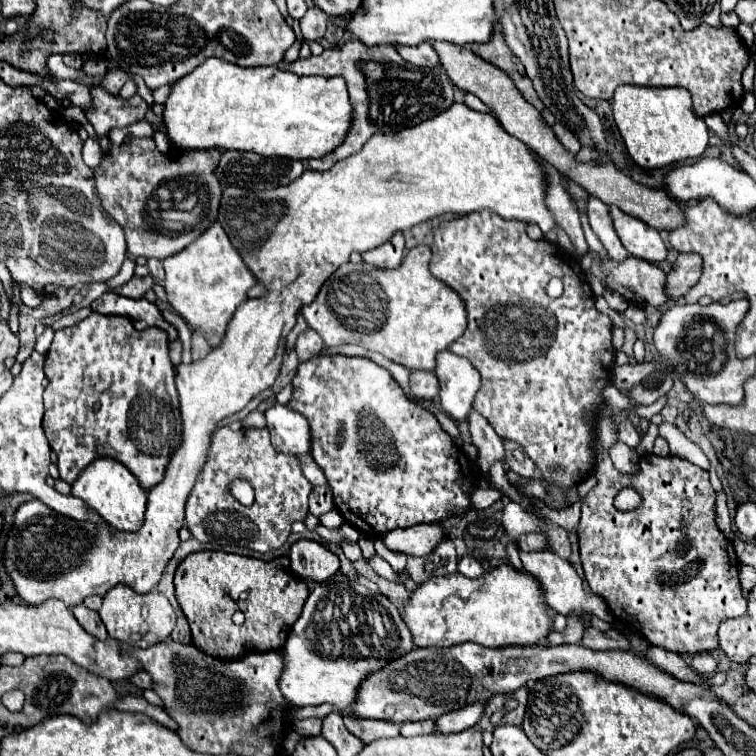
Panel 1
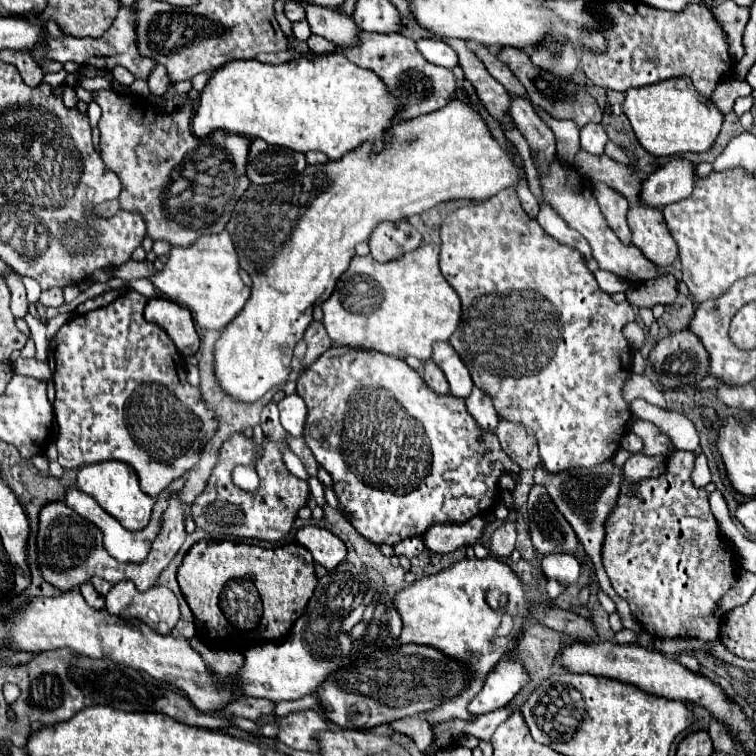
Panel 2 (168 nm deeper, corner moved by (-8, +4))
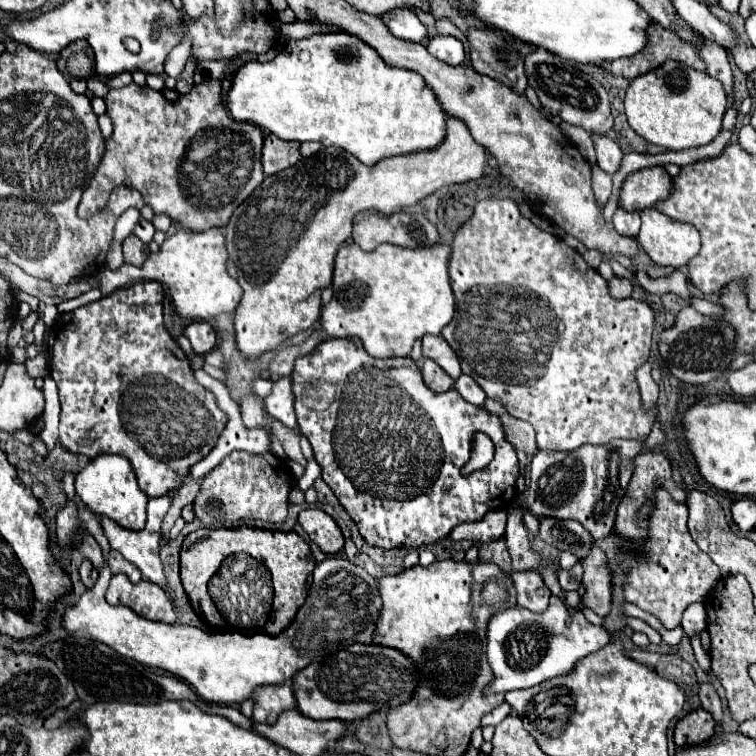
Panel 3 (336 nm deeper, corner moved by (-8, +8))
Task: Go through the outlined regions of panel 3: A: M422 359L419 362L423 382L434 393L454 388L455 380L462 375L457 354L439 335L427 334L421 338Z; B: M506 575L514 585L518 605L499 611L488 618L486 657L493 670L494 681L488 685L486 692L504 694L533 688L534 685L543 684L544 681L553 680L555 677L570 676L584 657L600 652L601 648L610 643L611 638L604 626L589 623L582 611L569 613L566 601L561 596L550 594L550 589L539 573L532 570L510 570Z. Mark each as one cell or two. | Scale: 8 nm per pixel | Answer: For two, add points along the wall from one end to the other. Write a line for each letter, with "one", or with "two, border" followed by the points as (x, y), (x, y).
A: two, border (423, 358), (434, 360), (454, 380)
B: two, border (550, 594), (547, 606), (541, 612), (533, 611), (518, 604)

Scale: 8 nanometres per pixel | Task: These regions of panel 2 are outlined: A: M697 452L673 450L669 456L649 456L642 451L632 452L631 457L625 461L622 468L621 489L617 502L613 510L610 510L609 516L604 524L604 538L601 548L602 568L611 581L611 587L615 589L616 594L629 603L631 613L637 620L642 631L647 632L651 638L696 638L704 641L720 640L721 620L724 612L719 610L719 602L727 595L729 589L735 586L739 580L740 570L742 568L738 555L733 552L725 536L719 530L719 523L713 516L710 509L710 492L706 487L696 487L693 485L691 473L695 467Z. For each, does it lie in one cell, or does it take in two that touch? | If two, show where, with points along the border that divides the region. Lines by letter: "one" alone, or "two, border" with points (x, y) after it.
A: two, border (666, 456), (664, 470), (656, 477), (645, 477), (633, 481), (623, 476)

